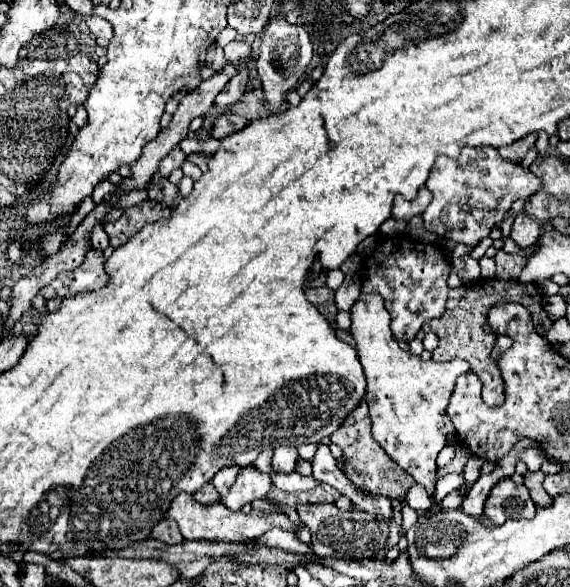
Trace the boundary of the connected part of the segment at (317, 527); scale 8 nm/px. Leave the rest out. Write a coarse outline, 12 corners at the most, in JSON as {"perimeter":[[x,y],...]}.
{"perimeter":[[336,504],[298,506],[318,556],[374,558],[386,520]]}

